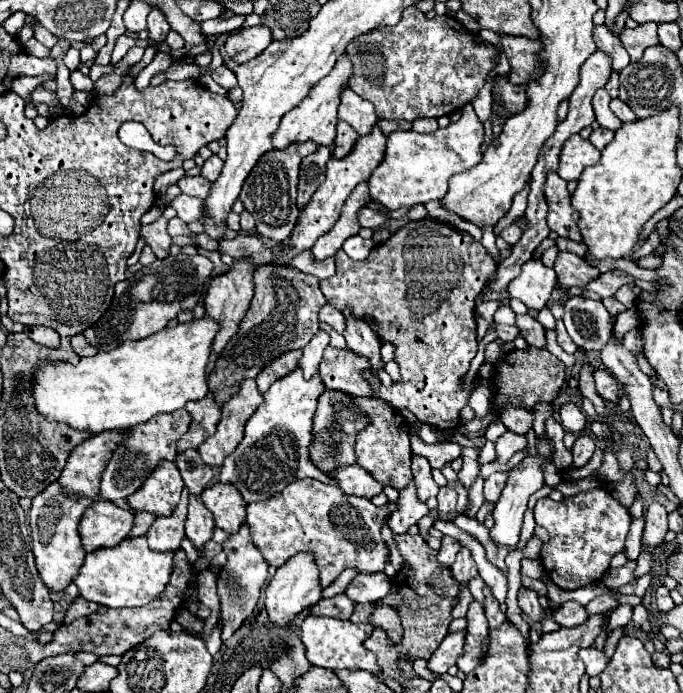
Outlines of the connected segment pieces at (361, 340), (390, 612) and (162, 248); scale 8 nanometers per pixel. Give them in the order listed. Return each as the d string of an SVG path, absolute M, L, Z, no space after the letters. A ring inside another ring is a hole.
M343 310L343 314L347 318L347 328L343 332L343 336L347 340L347 348L351 348L359 356L367 356L367 362L371 362L371 372L379 372L385 366L385 362L379 354L379 350L381 350L379 338L373 334L369 324L355 318L351 314L351 310Z
M377 602L375 610L373 610L373 614L371 614L371 620L373 620L373 624L381 626L383 630L387 630L387 634L389 634L389 638L391 638L393 642L399 642L399 640L401 640L403 628L401 628L401 622L399 622L397 612L395 612L391 606Z
M161 216L157 222L141 224L139 228L139 238L143 238L153 248L157 258L165 258L171 246L171 236L167 234L165 226L167 226L167 220Z

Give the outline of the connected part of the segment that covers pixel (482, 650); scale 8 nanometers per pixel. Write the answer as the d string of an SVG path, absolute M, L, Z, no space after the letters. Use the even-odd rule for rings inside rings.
M471 602L467 612L465 648L457 660L457 666L461 672L465 674L473 672L479 666L479 660L487 656L487 636L489 636L489 624L483 612L483 606L479 602Z

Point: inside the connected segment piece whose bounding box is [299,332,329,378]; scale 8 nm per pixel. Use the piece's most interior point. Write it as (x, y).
(312, 353)

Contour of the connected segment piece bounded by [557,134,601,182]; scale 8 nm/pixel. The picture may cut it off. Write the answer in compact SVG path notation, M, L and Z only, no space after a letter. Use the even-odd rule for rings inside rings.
M575 134L563 146L561 166L559 166L557 174L567 182L579 180L583 168L599 162L599 156L601 156L601 152L589 140L583 140L579 134Z

